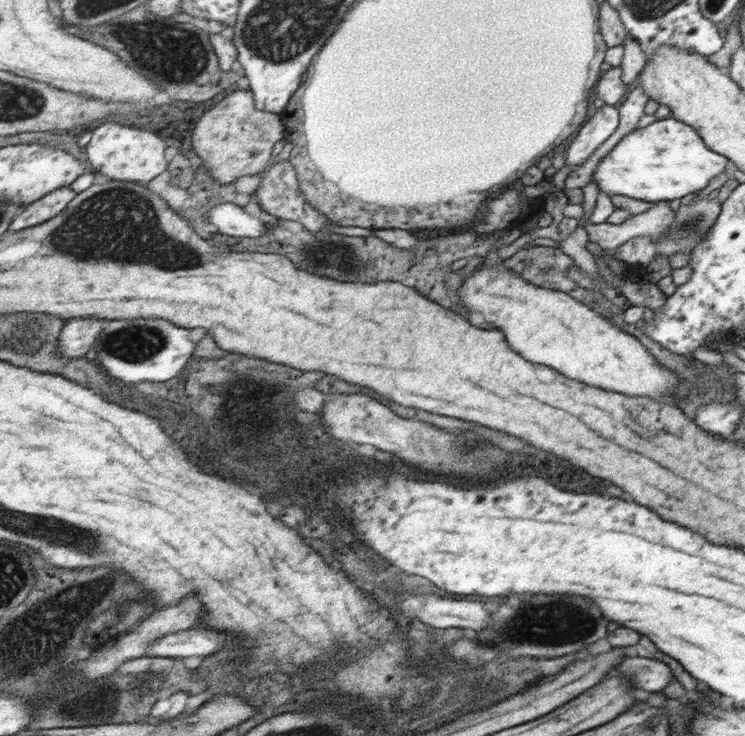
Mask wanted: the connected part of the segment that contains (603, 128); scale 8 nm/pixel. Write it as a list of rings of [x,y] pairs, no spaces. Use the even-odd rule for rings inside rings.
[[[604,104],[600,108],[593,109],[589,120],[581,125],[577,136],[571,138],[567,144],[564,164],[573,172],[579,168],[587,157],[603,143],[618,125],[618,110],[614,105]]]

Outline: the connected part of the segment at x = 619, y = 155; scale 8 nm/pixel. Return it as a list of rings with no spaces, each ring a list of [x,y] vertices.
[[[669,117],[623,136],[597,164],[591,180],[609,197],[621,194],[645,202],[677,200],[705,188],[713,176],[725,170],[727,159],[706,146],[696,129]]]

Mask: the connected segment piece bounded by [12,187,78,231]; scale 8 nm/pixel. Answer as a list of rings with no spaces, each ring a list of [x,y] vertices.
[[[72,187],[58,188],[51,195],[26,207],[12,222],[13,230],[31,228],[59,216],[77,195],[78,192]]]

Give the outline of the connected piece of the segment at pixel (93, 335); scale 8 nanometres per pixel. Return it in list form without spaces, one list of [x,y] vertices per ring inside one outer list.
[[[72,318],[66,322],[59,340],[59,356],[67,360],[83,358],[92,350],[97,339],[109,320],[87,320],[87,318]]]

